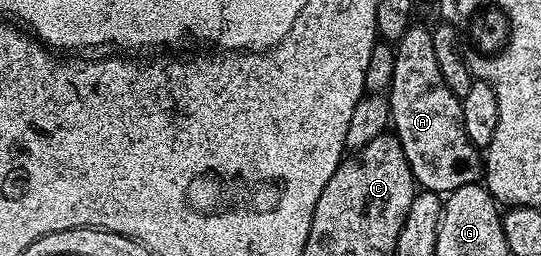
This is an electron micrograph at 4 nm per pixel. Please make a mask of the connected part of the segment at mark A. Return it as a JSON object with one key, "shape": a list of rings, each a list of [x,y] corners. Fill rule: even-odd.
{"shape":[[[413,23],[394,46],[395,66],[389,90],[390,124],[405,151],[416,186],[428,193],[448,195],[466,184],[478,182],[484,176],[485,161],[469,135],[465,135],[463,102],[443,82],[431,35],[430,28]]]}

